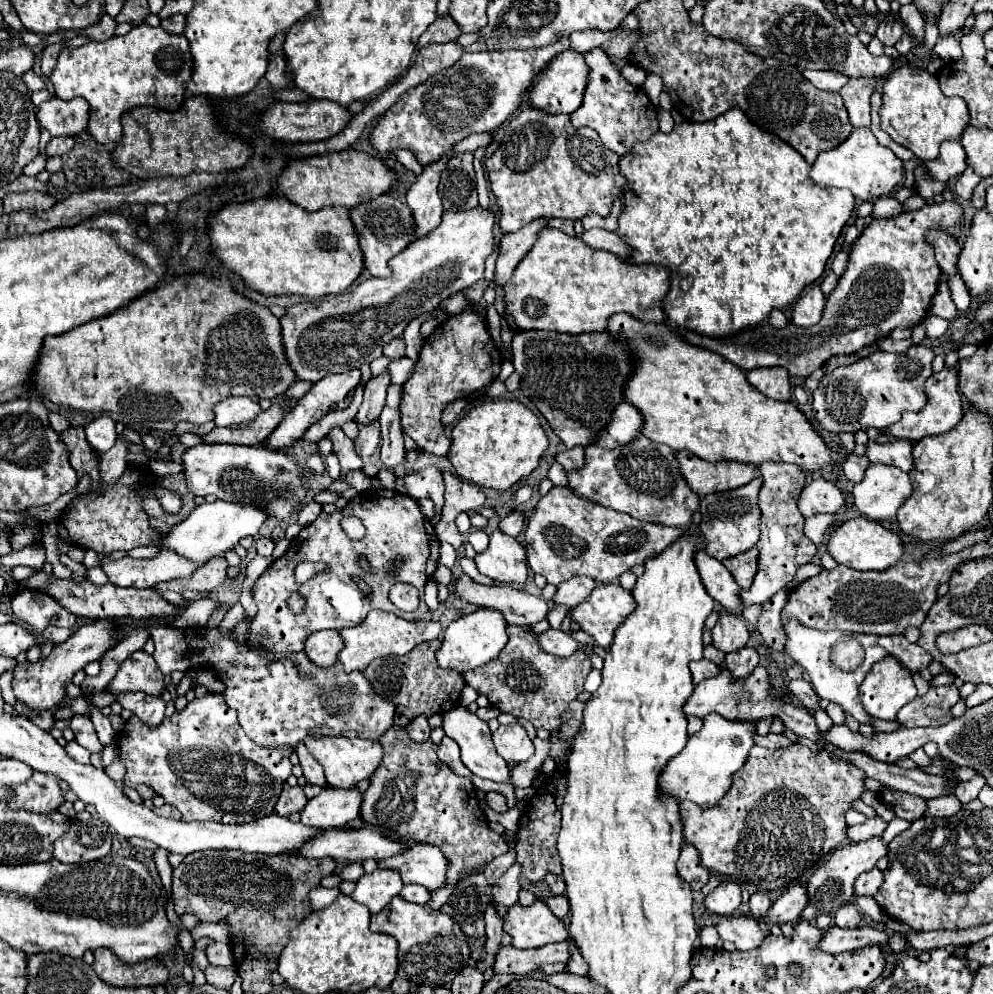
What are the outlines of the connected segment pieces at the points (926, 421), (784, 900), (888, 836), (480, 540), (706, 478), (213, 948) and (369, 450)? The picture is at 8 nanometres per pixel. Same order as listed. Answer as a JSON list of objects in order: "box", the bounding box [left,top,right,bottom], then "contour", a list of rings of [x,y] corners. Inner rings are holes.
[{"box":[872,369,964,441],"contour":[[[942,369],[940,373],[932,373],[926,381],[926,397],[928,397],[928,403],[926,407],[920,411],[920,413],[904,413],[904,417],[900,417],[898,423],[890,425],[882,431],[878,429],[872,429],[872,439],[880,437],[880,435],[892,435],[896,439],[908,439],[908,441],[920,441],[922,437],[928,437],[928,435],[938,435],[938,433],[946,433],[950,429],[954,429],[958,425],[958,421],[962,419],[964,411],[962,411],[962,399],[960,399],[960,393],[958,393],[958,375],[956,375],[956,369]]]},{"box":[766,885,808,923],"contour":[[[794,885],[784,895],[776,899],[776,903],[768,909],[766,921],[768,923],[794,923],[800,919],[800,913],[808,907],[808,893],[806,885]]]},{"box":[882,817,910,843],"contour":[[[895,817],[888,822],[888,826],[884,831],[882,838],[886,843],[889,843],[895,836],[907,830],[909,826],[910,823],[908,821]]]},{"box":[468,531,488,553],"contour":[[[470,531],[468,533],[468,543],[474,547],[476,553],[482,553],[488,547],[488,535],[484,531]]]},{"box":[676,453,758,495],"contour":[[[676,453],[680,469],[696,495],[708,495],[714,491],[728,491],[742,485],[748,485],[758,477],[758,467],[742,465],[740,461],[718,461],[710,463],[692,453]]]},{"box":[206,943,234,967],"contour":[[[212,943],[208,949],[206,949],[206,955],[210,959],[210,965],[214,967],[234,967],[234,961],[232,961],[232,945],[228,943]]]},{"box":[354,421,380,459],"contour":[[[378,421],[358,423],[358,437],[354,439],[354,451],[364,459],[364,457],[370,457],[376,451],[378,445],[380,445]]]}]

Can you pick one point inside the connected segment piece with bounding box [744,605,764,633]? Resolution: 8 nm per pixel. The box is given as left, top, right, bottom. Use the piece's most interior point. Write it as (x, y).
(751, 614)

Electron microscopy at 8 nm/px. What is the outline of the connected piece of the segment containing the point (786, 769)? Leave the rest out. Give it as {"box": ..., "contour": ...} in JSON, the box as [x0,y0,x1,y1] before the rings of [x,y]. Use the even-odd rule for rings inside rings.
{"box":[680,743,864,893],"contour":[[[794,743],[786,749],[766,749],[754,745],[748,753],[748,761],[736,777],[732,777],[732,787],[718,805],[702,809],[690,801],[680,803],[684,843],[694,845],[700,855],[700,865],[718,875],[722,873],[736,883],[754,885],[762,893],[782,889],[786,883],[818,867],[820,861],[824,861],[842,841],[846,841],[844,813],[864,791],[862,779],[864,771],[832,757],[828,751],[814,753],[802,743]]]}

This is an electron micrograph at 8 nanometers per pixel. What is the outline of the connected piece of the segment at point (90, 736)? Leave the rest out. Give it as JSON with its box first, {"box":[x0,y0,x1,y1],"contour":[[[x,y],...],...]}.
{"box":[70,715,102,753],"contour":[[[74,715],[70,719],[70,729],[76,735],[76,743],[86,747],[90,753],[102,751],[102,745],[100,745],[100,741],[96,737],[96,729],[94,729],[94,725],[92,725],[88,715]]]}

